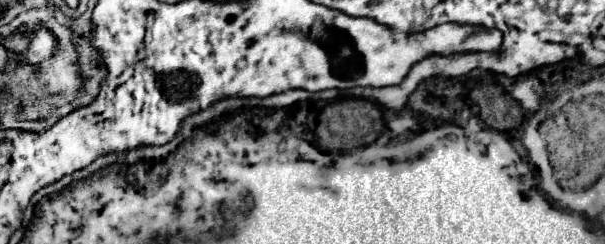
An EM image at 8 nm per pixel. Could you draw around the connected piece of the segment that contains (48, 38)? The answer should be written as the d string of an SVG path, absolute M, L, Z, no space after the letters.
M21 25L17 29L17 33L25 33L27 35L27 59L31 65L39 65L41 61L51 59L57 51L59 51L59 43L57 37L43 25L37 25L35 31L27 31L25 25Z

